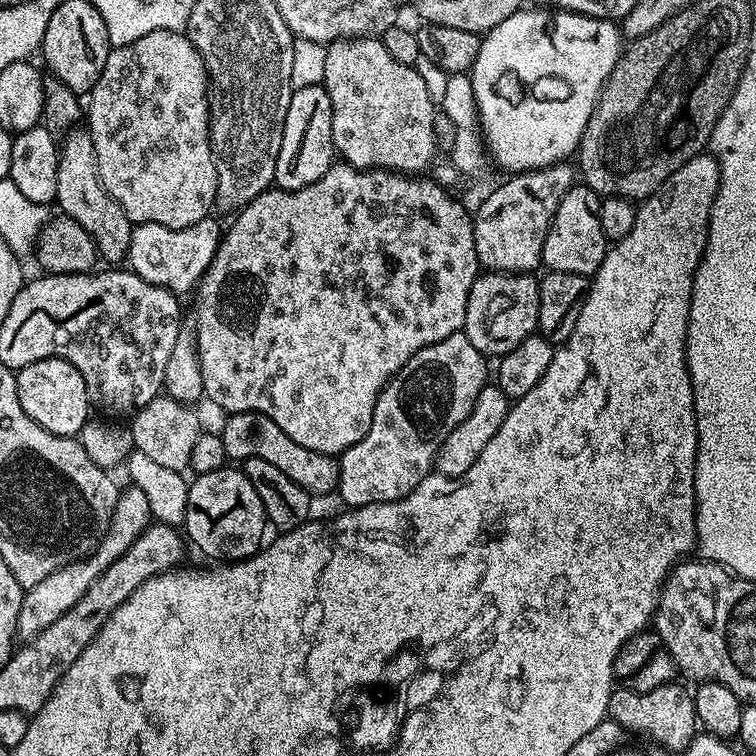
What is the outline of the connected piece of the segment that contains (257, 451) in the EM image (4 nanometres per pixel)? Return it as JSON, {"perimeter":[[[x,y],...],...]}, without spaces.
{"perimeter":[[[260,412],[231,413],[219,435],[222,438],[222,446],[226,446],[229,461],[243,462],[250,458],[263,458],[265,462],[270,462],[270,466],[278,466],[278,470],[282,470],[286,478],[298,482],[302,490],[316,498],[326,495],[327,492],[337,491],[340,482],[337,457],[327,456],[318,450],[306,450],[306,446],[298,446],[298,442],[287,436],[282,426],[278,426],[278,422]]]}

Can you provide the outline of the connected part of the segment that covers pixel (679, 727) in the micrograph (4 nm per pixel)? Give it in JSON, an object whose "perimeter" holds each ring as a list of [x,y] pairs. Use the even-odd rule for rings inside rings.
{"perimeter":[[[676,682],[664,684],[649,692],[632,692],[628,688],[617,687],[610,694],[608,716],[615,724],[653,740],[668,749],[669,753],[683,753],[698,734],[698,721],[692,696],[684,693],[678,685]]]}

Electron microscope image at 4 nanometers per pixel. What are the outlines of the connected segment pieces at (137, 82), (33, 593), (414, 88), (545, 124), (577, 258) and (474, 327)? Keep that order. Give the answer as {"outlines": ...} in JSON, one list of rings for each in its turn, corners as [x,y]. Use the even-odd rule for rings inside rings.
{"outlines":[[[[154,30],[150,34],[142,34],[142,38],[126,46],[112,48],[106,58],[106,66],[102,66],[102,74],[86,100],[86,127],[92,135],[94,154],[102,182],[106,190],[116,199],[118,206],[122,206],[124,213],[132,219],[133,225],[157,224],[167,228],[185,228],[194,226],[194,222],[209,219],[211,212],[208,211],[213,211],[216,203],[216,171],[208,141],[208,75],[198,50],[194,50],[190,38],[183,31]]],[[[131,486],[120,488],[120,497],[114,506],[112,515],[112,524],[108,528],[107,534],[100,539],[100,544],[85,556],[82,560],[75,560],[72,564],[62,566],[62,570],[54,570],[54,574],[46,574],[38,586],[27,589],[24,594],[22,607],[19,610],[18,622],[16,623],[17,635],[24,640],[35,637],[41,630],[52,625],[66,612],[72,609],[78,601],[81,600],[82,594],[94,586],[94,582],[109,568],[138,538],[148,529],[148,525],[153,523],[150,502],[146,502],[146,494],[142,490]]],[[[353,36],[334,40],[323,49],[324,89],[330,94],[334,146],[339,159],[365,170],[383,170],[401,174],[420,174],[436,156],[437,105],[426,91],[426,82],[415,67],[398,62],[374,36]]],[[[521,10],[506,18],[506,22],[498,22],[494,30],[483,33],[478,50],[478,58],[471,70],[472,97],[476,99],[476,113],[480,115],[480,135],[484,137],[484,147],[488,155],[500,168],[505,168],[505,173],[519,174],[533,172],[536,168],[545,168],[551,164],[559,164],[569,159],[568,155],[575,153],[580,146],[580,139],[586,130],[586,122],[594,110],[596,100],[600,97],[600,88],[606,82],[610,70],[618,62],[622,51],[622,32],[611,20],[599,20],[593,16],[583,16],[573,12],[555,10],[556,12],[528,12]]],[[[577,183],[558,202],[558,210],[548,227],[544,243],[543,267],[549,272],[565,272],[566,274],[582,274],[589,278],[596,275],[610,242],[602,234],[600,221],[601,197],[587,184]]],[[[485,271],[476,277],[466,302],[463,333],[485,358],[505,356],[518,342],[537,331],[539,279],[532,274]]]]}

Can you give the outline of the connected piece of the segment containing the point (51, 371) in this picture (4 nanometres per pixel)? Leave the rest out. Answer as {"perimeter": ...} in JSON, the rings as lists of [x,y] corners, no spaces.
{"perimeter":[[[57,356],[30,362],[30,366],[16,372],[16,385],[22,410],[26,410],[26,414],[38,422],[38,426],[50,430],[50,434],[79,437],[85,422],[90,418],[90,401],[82,374],[78,374],[70,362]]]}

